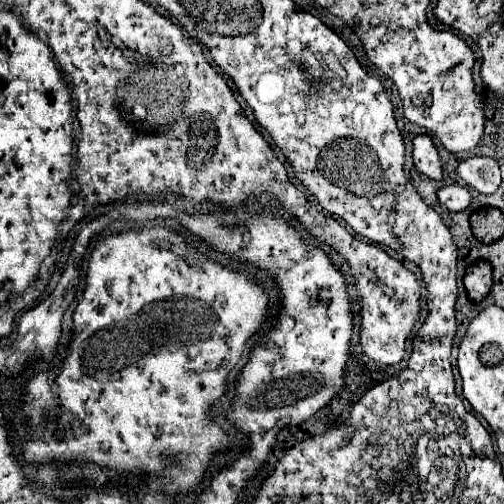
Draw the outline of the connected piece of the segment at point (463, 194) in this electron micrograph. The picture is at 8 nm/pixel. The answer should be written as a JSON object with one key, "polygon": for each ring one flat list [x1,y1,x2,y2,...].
{"polygon":[[446,185,442,189,438,189,438,201,442,205,446,205,448,211,452,213,460,213,460,211,466,211,472,203,472,195,466,187,462,185]]}

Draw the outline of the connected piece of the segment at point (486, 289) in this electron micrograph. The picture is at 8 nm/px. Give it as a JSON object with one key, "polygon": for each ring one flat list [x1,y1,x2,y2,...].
{"polygon":[[476,261,472,267,466,269,464,285,468,291,468,297,474,303,480,303,492,289,492,267,488,261]]}

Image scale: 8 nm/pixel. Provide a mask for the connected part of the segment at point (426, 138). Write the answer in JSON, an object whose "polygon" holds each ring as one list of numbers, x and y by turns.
{"polygon":[[418,135,414,139,414,165,420,173,424,173,430,179,440,181,442,179,442,163,438,157,438,151,430,139,430,135]]}

